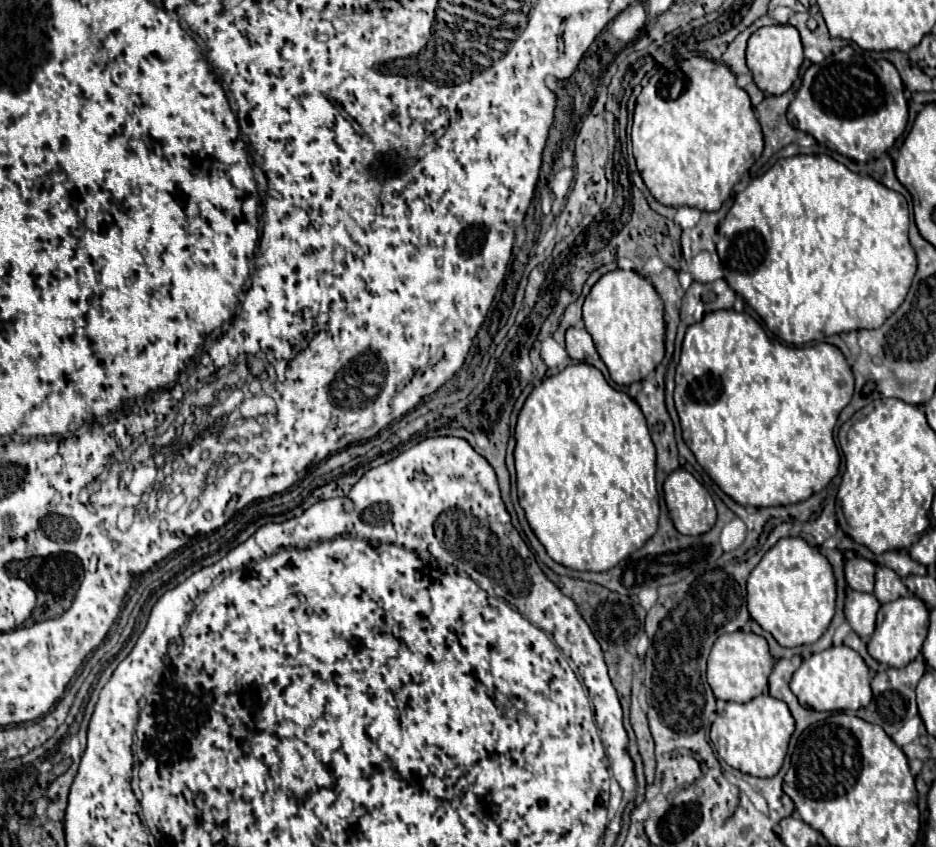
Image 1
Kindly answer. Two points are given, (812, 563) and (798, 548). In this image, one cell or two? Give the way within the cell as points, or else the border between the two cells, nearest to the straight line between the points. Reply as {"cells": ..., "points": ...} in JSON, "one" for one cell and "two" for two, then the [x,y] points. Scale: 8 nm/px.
{"cells":"one","points":[[808,554]]}

